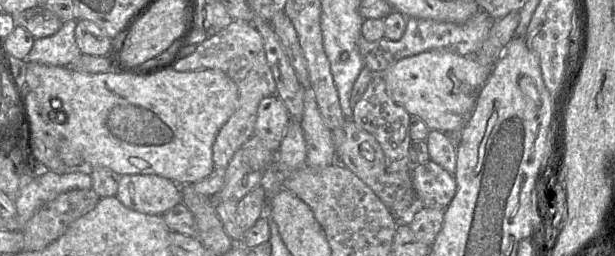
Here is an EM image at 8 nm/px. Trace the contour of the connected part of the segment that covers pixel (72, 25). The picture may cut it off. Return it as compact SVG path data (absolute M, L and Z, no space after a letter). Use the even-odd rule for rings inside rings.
M77 20L65 22L56 34L35 39L31 51L24 60L27 63L70 66L81 55L75 40L76 25Z

